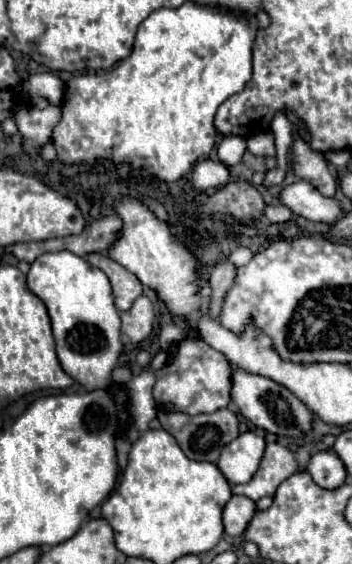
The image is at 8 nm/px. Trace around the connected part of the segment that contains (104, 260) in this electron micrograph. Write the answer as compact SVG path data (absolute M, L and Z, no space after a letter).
M91 253L87 257L87 261L93 267L101 269L109 277L109 281L113 285L113 293L115 293L115 305L117 305L119 311L131 309L133 301L139 295L143 295L141 281L135 275L131 275L123 265L119 265L113 259L109 259L107 255L103 255L103 253Z

